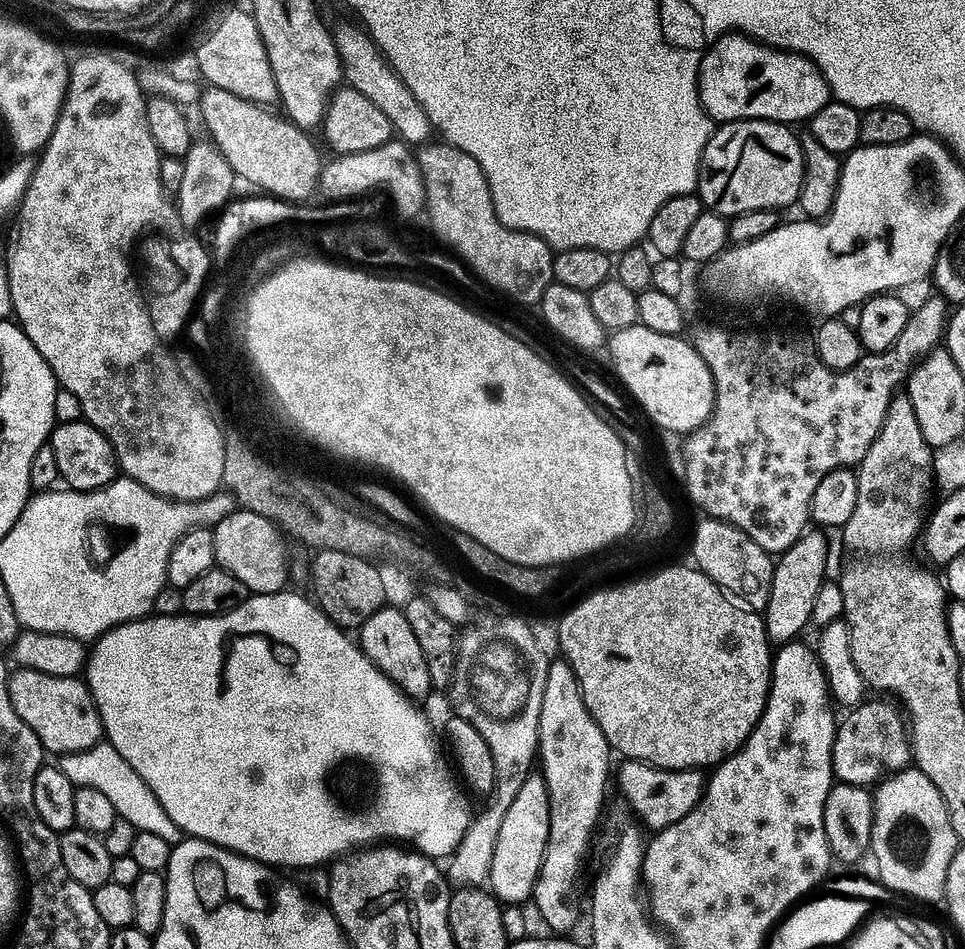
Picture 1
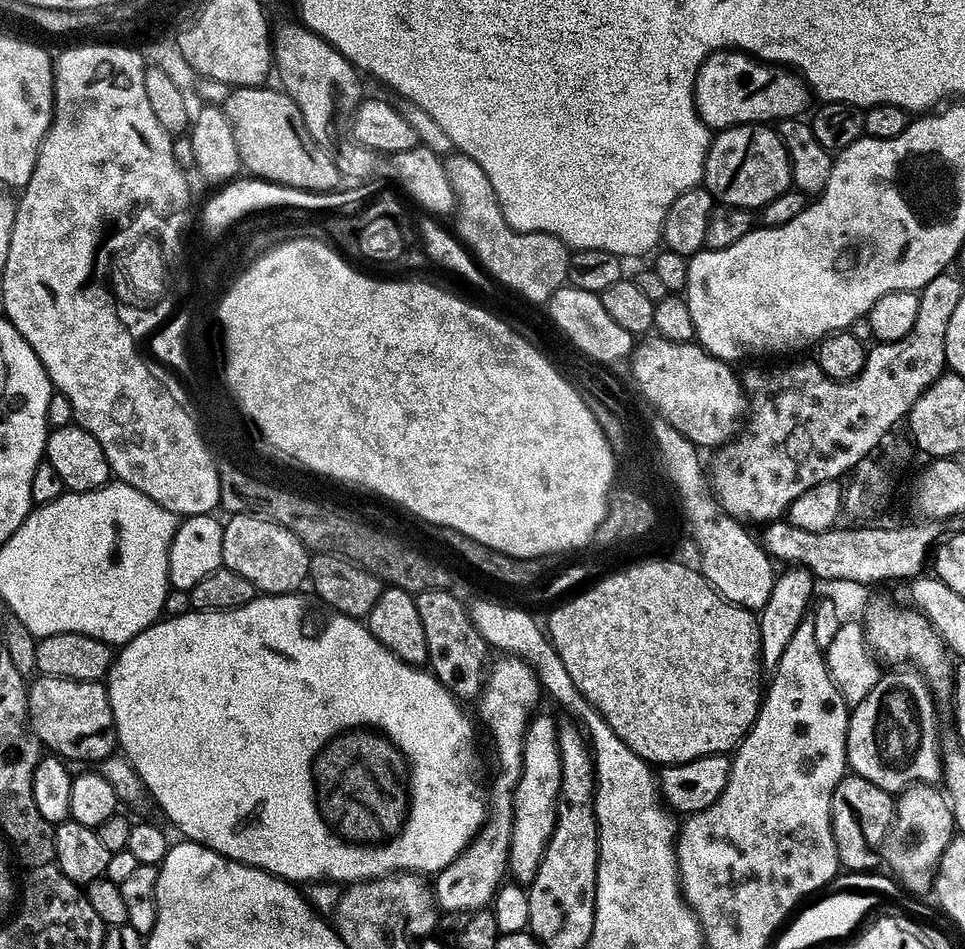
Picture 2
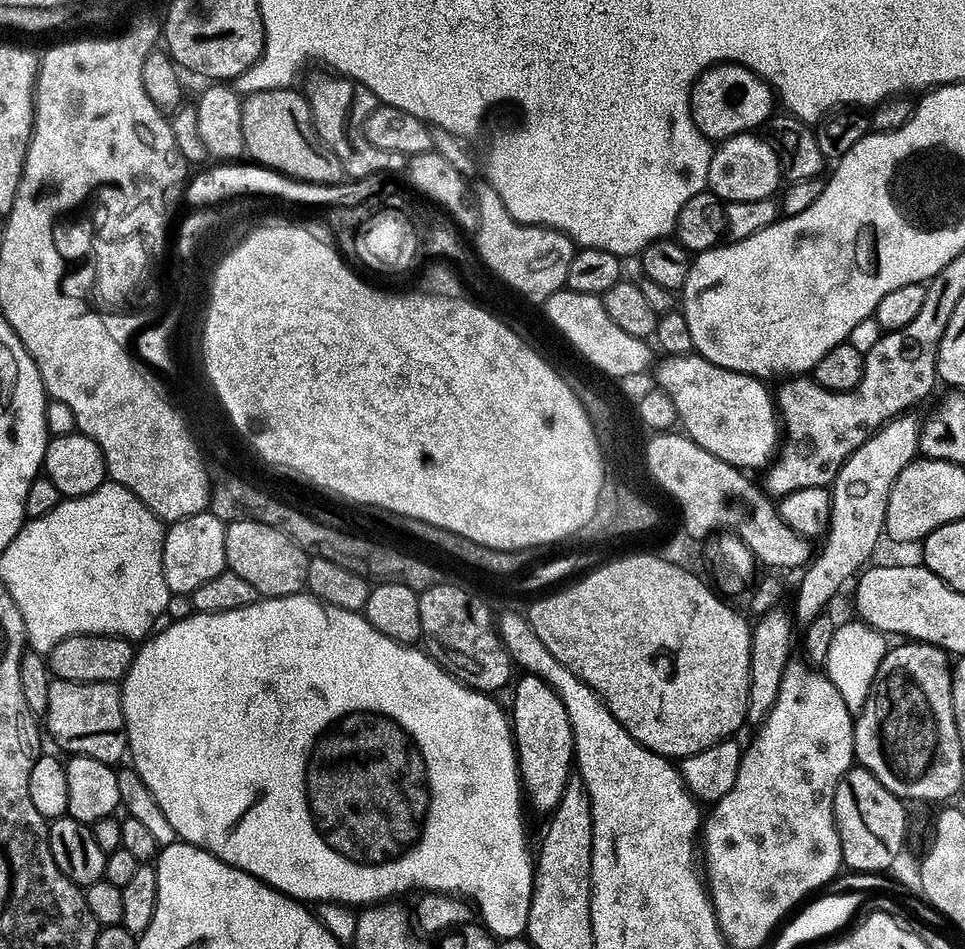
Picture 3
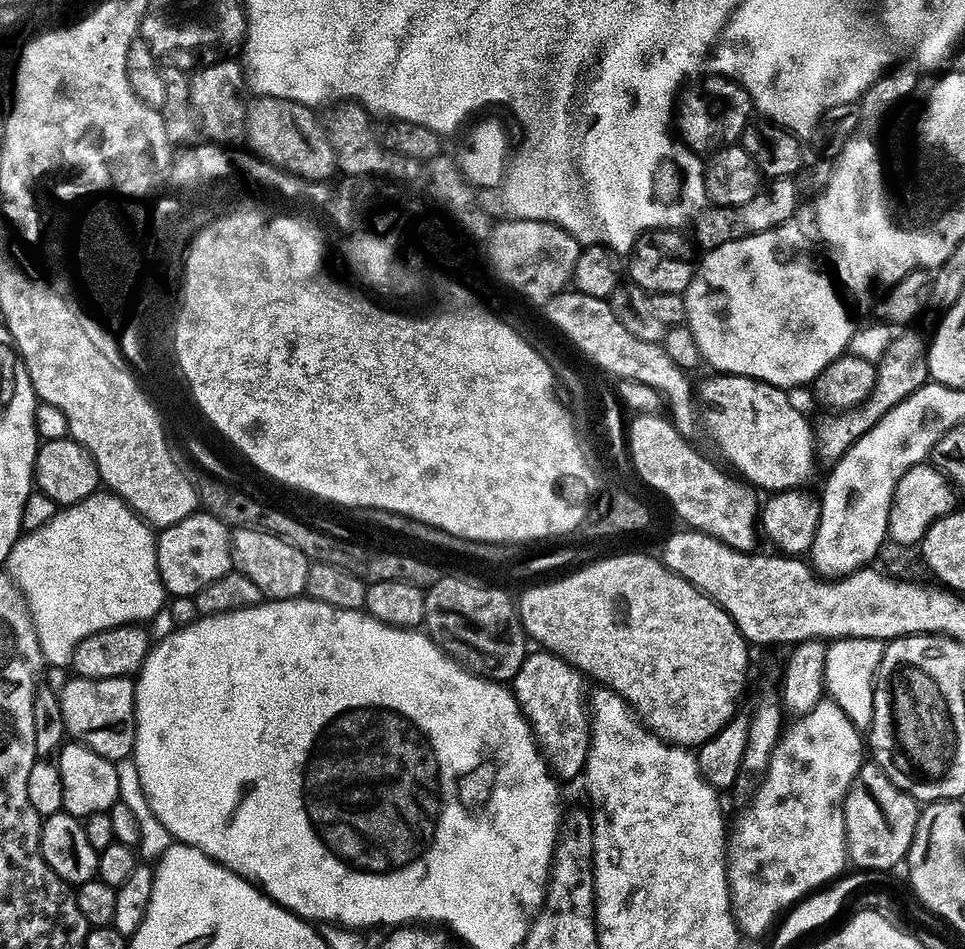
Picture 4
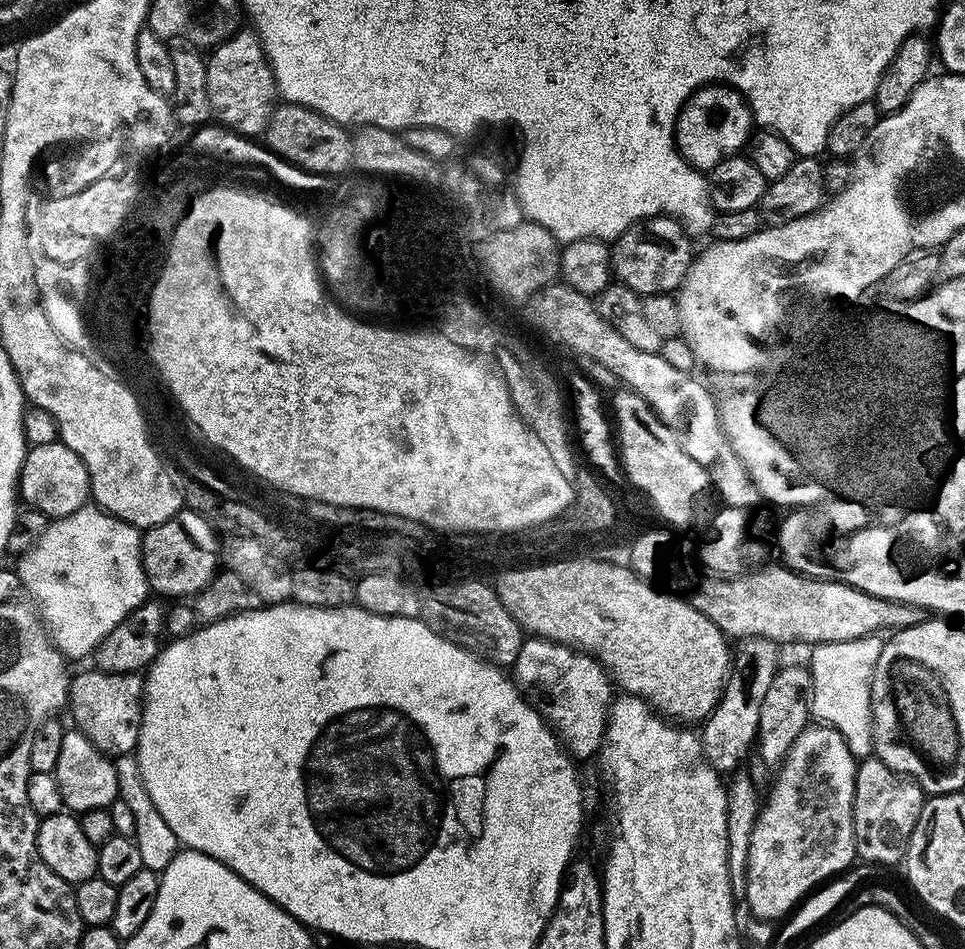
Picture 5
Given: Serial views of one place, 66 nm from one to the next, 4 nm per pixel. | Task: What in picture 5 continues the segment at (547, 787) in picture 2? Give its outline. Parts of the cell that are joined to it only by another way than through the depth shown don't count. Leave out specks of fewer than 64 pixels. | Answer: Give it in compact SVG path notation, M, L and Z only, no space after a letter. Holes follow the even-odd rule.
M539 638L525 639L522 654L518 654L518 662L514 665L514 679L526 693L537 712L543 716L549 728L564 746L565 752L577 762L583 760L595 761L604 747L606 730L608 729L608 714L612 711L614 685L608 671L598 663L593 656L568 648L564 644L555 644Z

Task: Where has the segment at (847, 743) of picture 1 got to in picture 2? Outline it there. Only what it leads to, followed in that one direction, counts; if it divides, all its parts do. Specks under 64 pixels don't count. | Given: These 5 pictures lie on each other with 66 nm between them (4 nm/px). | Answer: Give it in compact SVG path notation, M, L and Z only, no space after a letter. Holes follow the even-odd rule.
M904 666L889 672L892 672L889 676L888 673L881 675L878 686L851 709L848 717L849 769L866 778L866 782L874 782L874 786L893 794L904 794L915 784L939 785L944 778L944 757L940 748L940 720L936 717L938 701L919 671Z

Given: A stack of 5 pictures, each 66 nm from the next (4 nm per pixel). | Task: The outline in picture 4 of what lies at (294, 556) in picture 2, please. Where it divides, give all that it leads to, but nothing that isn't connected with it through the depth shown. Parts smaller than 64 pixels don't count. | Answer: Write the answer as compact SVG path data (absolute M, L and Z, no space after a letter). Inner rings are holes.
M241 528L232 532L232 567L235 571L240 572L269 601L277 600L298 600L301 599L308 591L308 575L312 569L312 564L290 542L282 542L274 534L266 534L258 530L246 530Z

